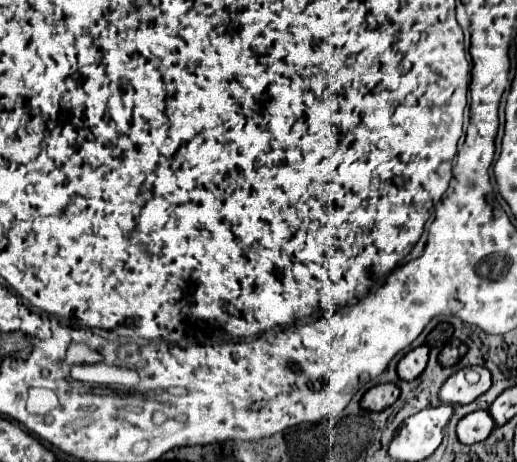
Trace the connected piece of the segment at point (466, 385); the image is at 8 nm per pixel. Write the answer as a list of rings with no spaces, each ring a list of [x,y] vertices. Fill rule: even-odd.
[[[466,367],[466,369],[460,369],[456,371],[440,389],[440,399],[442,403],[460,403],[460,405],[466,405],[466,403],[472,403],[474,399],[478,399],[482,393],[486,393],[492,385],[492,375],[486,367]],[[468,371],[476,371],[480,373],[480,379],[476,383],[470,383],[466,379],[466,373]]]

